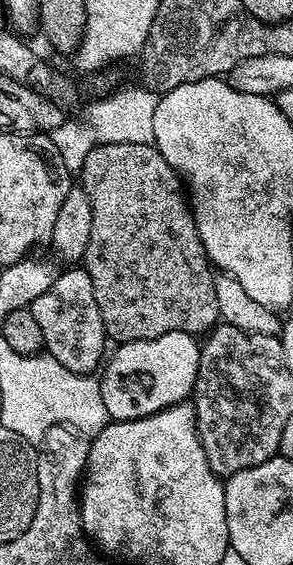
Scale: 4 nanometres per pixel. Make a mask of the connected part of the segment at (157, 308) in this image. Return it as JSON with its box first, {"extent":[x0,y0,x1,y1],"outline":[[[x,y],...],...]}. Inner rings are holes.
{"extent":[80,143,219,344],"outline":[[[98,143],[86,155],[82,163],[82,180],[80,186],[88,193],[92,205],[92,237],[88,237],[88,249],[84,260],[84,268],[92,279],[92,290],[95,294],[96,305],[99,306],[107,336],[115,344],[131,343],[164,337],[164,333],[183,331],[195,337],[209,332],[219,322],[218,306],[216,305],[216,289],[214,288],[215,268],[210,258],[206,256],[204,245],[200,241],[200,233],[196,229],[194,212],[190,210],[187,192],[183,180],[164,161],[158,148],[153,145],[128,145],[127,143]]]}

